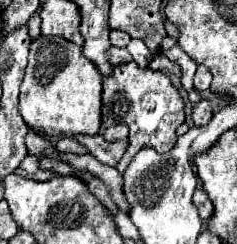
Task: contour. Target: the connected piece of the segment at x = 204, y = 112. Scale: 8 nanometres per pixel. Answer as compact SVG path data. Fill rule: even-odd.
M201 100L201 102L197 102L195 106L193 106L193 112L191 112L191 118L193 118L193 122L195 122L195 126L203 126L205 122L209 122L209 118L213 116L213 110L211 110L211 104L209 104L209 100Z

